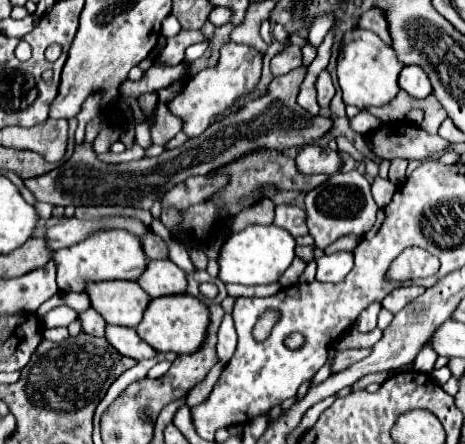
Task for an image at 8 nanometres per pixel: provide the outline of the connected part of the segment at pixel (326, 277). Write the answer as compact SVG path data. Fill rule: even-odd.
M336 252L336 254L324 254L322 258L316 260L318 270L316 270L316 280L318 282L340 282L352 268L352 252Z

